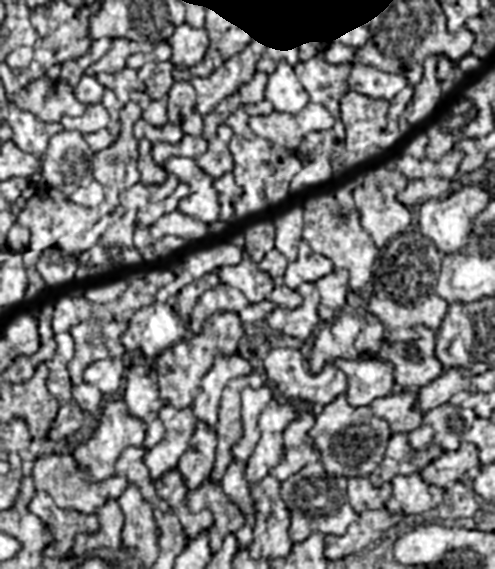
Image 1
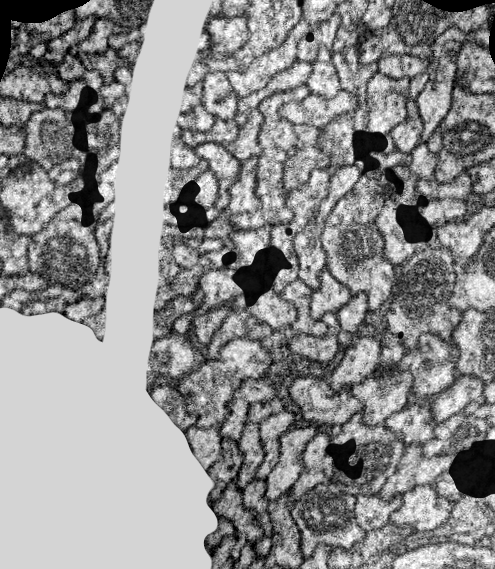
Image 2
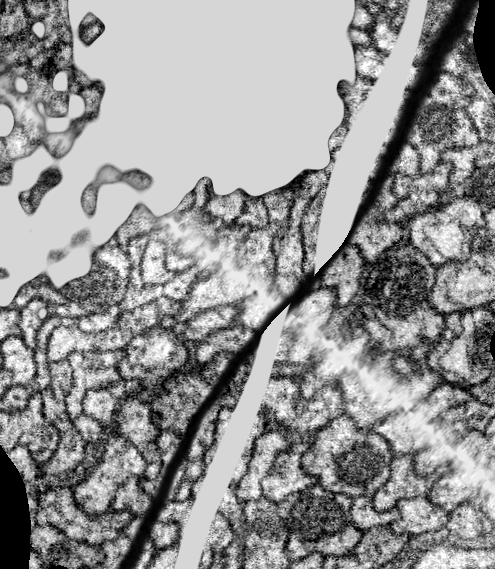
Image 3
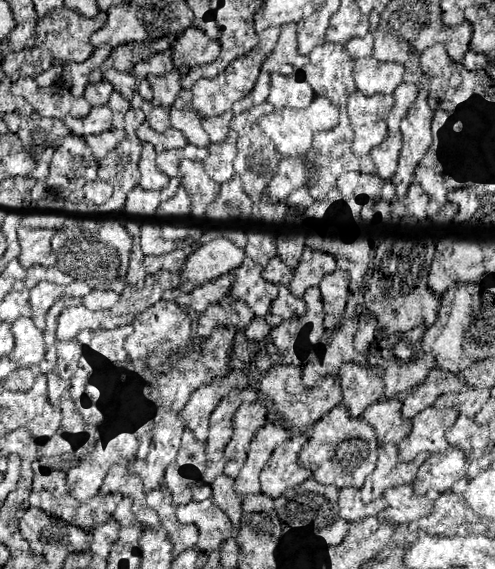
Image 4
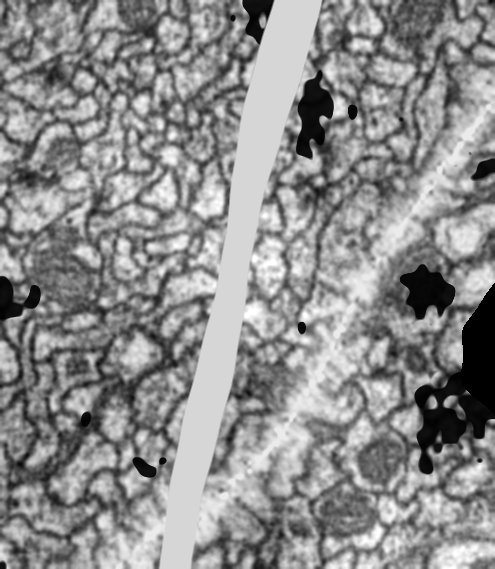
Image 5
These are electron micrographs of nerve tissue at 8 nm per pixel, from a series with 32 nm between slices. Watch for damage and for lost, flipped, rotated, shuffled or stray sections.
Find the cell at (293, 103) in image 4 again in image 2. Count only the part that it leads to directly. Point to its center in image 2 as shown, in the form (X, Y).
(323, 81)

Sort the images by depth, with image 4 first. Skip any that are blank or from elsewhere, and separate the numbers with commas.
4, 3, 5, 1, 2

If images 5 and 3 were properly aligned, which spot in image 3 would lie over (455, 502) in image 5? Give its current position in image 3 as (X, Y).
(440, 509)

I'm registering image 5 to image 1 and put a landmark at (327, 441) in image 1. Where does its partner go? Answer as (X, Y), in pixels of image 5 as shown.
(355, 459)

